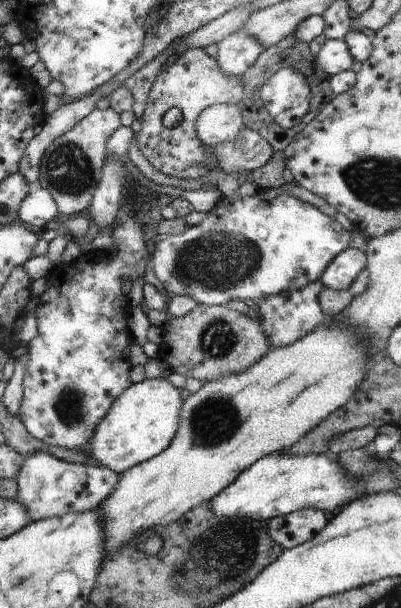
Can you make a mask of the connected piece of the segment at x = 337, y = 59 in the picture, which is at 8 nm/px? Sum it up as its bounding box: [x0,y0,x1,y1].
[316,39,354,77]

